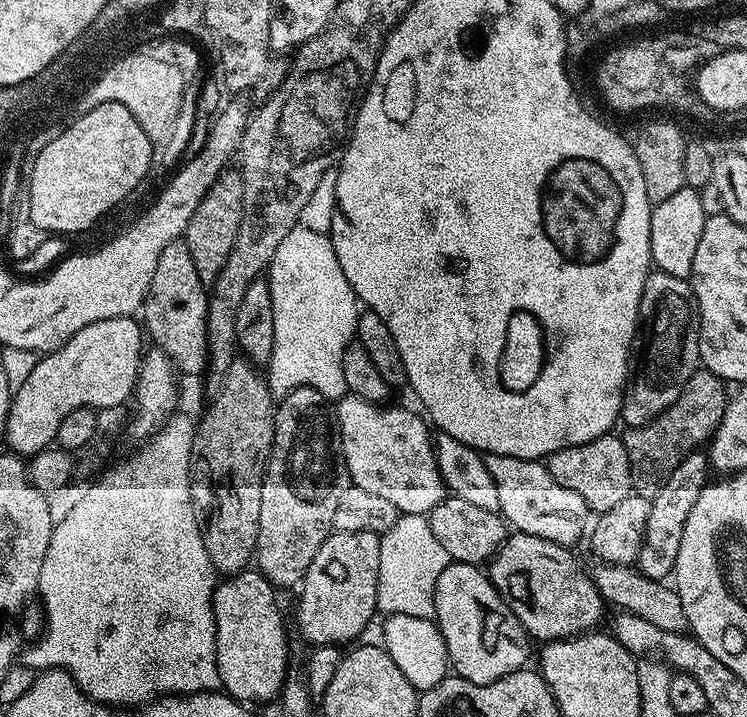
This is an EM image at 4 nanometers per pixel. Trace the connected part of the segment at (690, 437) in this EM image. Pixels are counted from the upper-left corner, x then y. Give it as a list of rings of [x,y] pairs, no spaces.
[[[698,370],[688,379],[682,394],[678,394],[676,401],[662,414],[658,414],[658,418],[654,418],[646,426],[628,428],[626,434],[623,433],[635,495],[649,498],[656,496],[658,490],[662,490],[666,478],[670,478],[670,474],[678,470],[678,462],[711,441],[722,422],[730,397],[729,390],[724,388],[727,388],[725,381],[719,376],[707,370]]]

